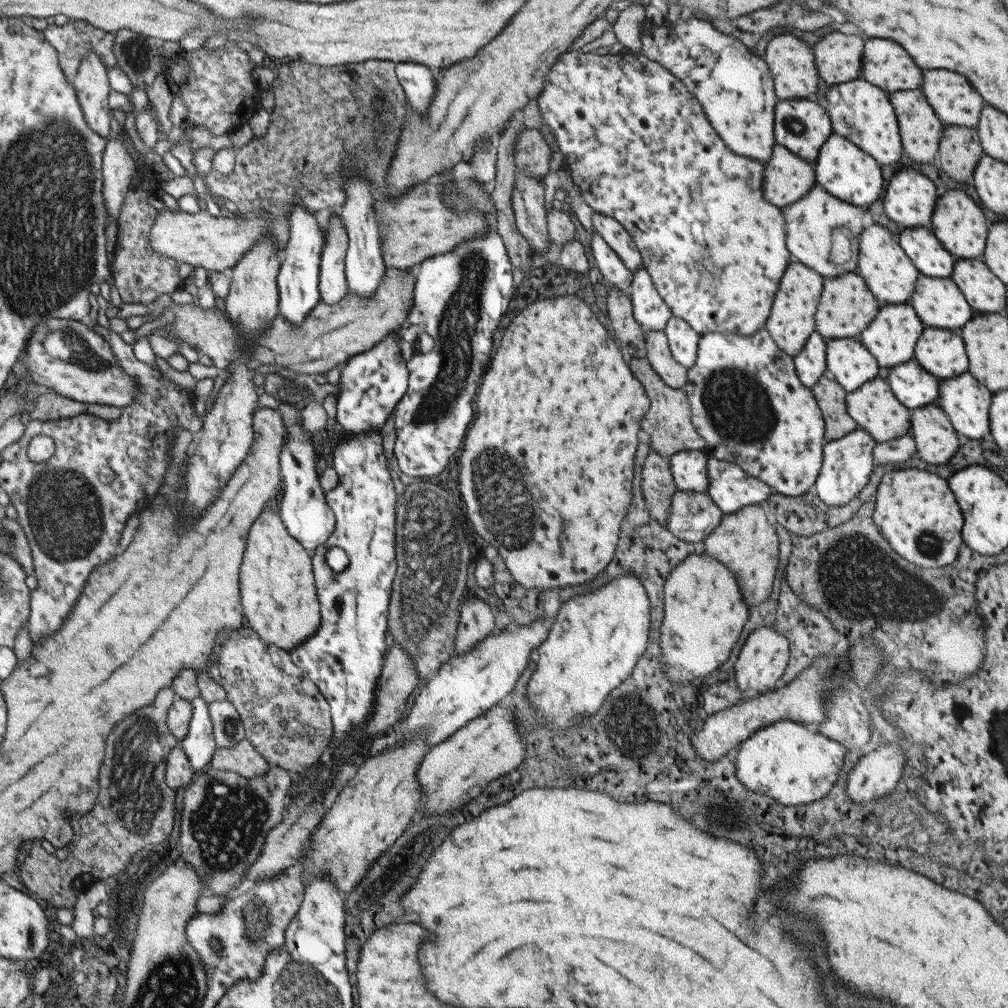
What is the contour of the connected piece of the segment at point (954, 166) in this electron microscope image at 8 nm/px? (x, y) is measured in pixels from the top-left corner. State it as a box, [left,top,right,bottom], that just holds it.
[935,126,982,181]

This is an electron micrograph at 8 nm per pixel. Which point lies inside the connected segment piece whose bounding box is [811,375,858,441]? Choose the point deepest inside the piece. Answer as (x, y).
(830, 395)

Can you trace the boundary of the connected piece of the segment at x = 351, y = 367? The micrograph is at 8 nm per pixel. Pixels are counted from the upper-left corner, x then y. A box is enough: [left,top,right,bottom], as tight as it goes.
[335,331,408,435]

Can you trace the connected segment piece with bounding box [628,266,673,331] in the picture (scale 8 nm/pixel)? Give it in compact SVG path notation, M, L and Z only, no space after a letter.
M644 266L634 271L628 292L638 324L644 330L664 330L673 314L654 287L654 281Z

